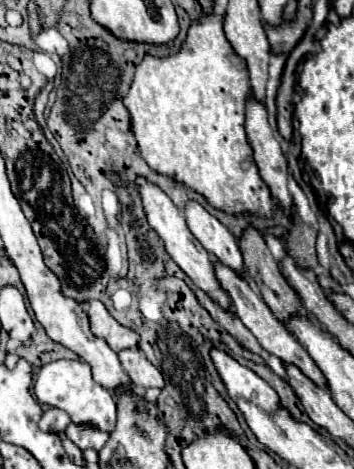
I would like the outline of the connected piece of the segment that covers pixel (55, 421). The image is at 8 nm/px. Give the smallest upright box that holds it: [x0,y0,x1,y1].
[39,408,69,432]

